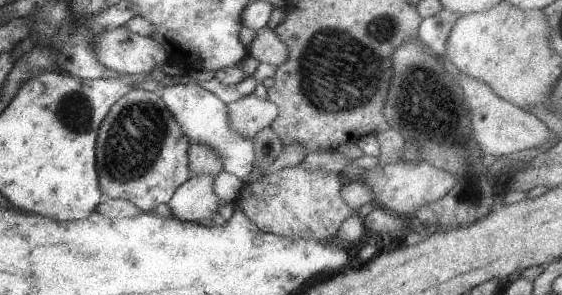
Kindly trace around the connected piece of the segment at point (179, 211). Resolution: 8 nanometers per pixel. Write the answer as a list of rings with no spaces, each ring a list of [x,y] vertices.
[[[210,174],[191,175],[181,183],[165,203],[171,215],[187,222],[211,219],[219,206],[219,197],[212,191],[215,177]]]

